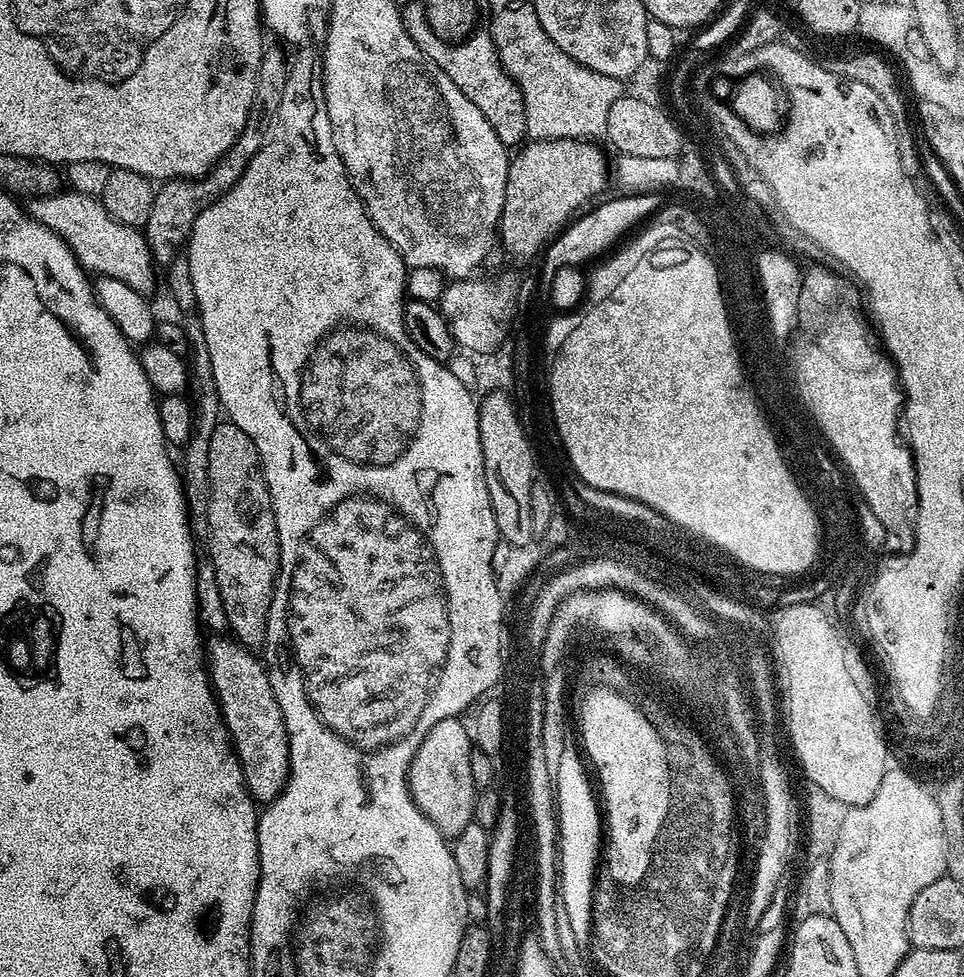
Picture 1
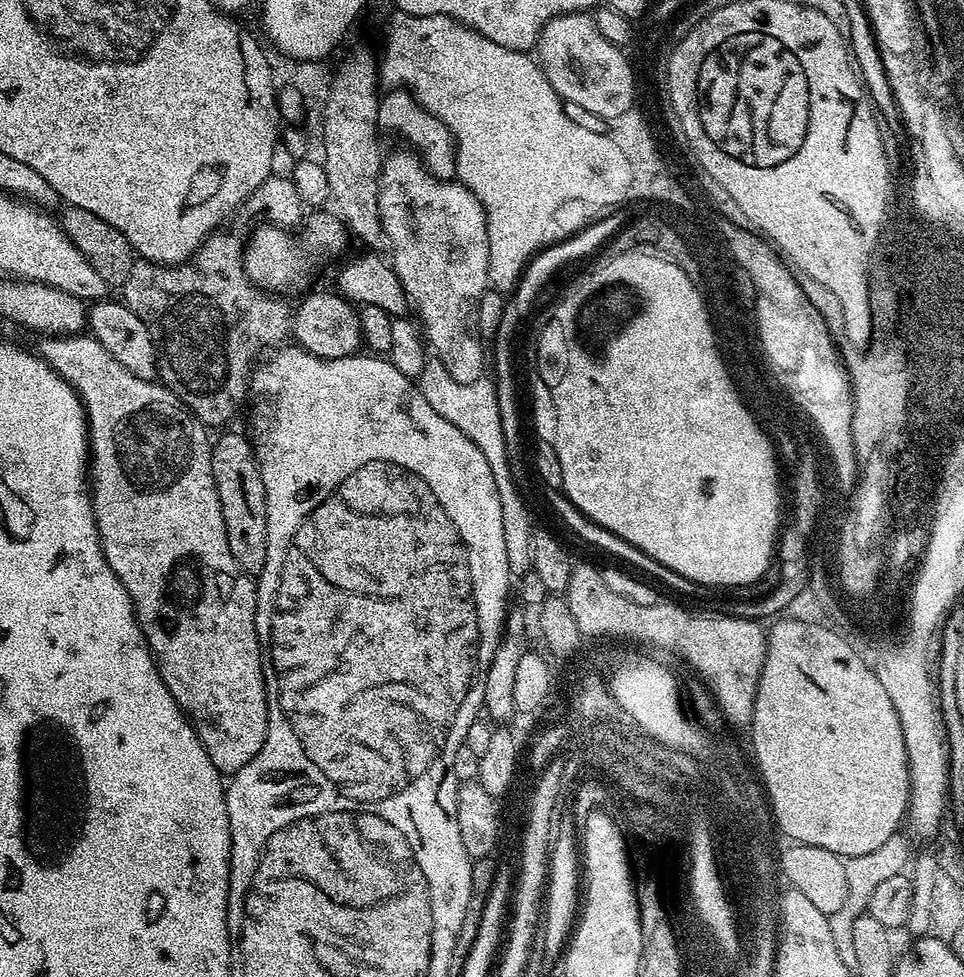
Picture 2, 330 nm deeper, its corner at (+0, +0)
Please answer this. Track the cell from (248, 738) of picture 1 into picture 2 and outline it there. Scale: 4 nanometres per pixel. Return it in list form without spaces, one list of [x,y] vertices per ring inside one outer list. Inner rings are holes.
[[[91,334],[78,336],[49,336],[39,341],[38,355],[47,362],[59,376],[72,387],[84,404],[84,413],[88,415],[88,439],[90,441],[90,491],[92,509],[96,512],[96,525],[100,535],[100,545],[104,551],[106,562],[110,566],[130,594],[132,605],[136,611],[136,621],[140,624],[142,634],[146,638],[152,657],[156,660],[156,669],[160,672],[162,682],[166,682],[166,690],[178,702],[184,715],[198,734],[206,754],[210,754],[210,762],[221,774],[234,774],[262,750],[262,742],[266,742],[268,733],[268,701],[270,689],[264,680],[264,662],[260,655],[260,640],[256,637],[256,585],[257,581],[249,573],[242,571],[238,562],[234,562],[234,554],[230,554],[230,542],[226,538],[226,522],[222,518],[222,502],[218,498],[218,490],[214,482],[212,469],[213,441],[208,440],[209,429],[197,416],[185,406],[173,392],[156,380],[134,378],[126,366],[118,366],[118,362]]]

